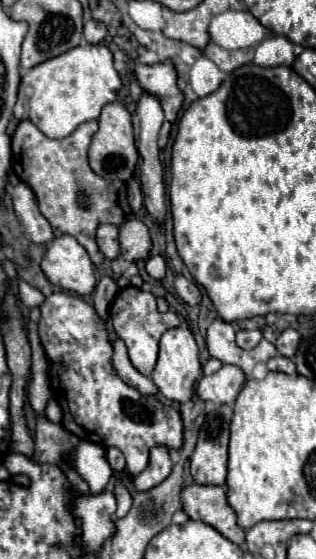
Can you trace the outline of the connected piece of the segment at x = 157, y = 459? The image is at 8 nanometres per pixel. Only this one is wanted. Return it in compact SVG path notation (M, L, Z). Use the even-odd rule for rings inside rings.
M155 447L155 449L151 451L147 469L133 479L135 489L137 489L139 493L143 493L143 491L149 491L149 489L157 487L159 483L163 483L163 481L169 477L171 467L173 467L173 461L171 461L169 449L165 449L165 447Z

